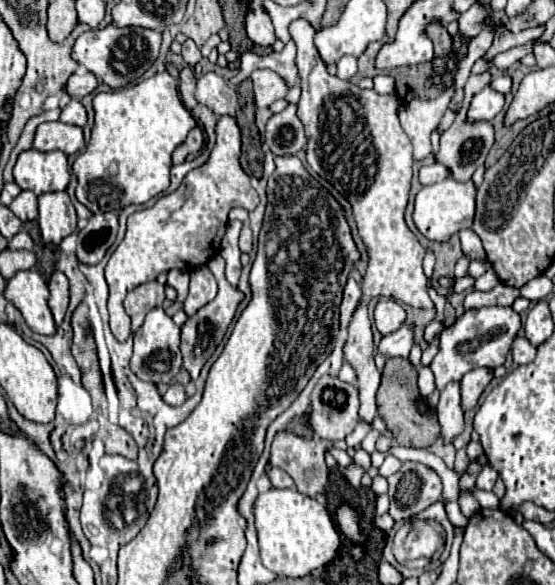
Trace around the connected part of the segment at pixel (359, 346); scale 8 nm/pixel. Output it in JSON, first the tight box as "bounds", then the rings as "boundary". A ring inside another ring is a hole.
{"bounds":[290,20,434,422],"boundary":[[[294,20],[290,24],[290,36],[298,46],[298,56],[296,56],[296,64],[298,64],[298,76],[300,76],[300,86],[302,86],[302,96],[298,102],[298,118],[304,122],[306,126],[306,136],[308,136],[308,164],[312,166],[312,170],[328,180],[352,206],[354,212],[354,222],[358,226],[358,236],[362,238],[364,246],[366,246],[366,254],[368,254],[368,268],[366,274],[362,276],[360,282],[360,290],[362,290],[362,300],[358,304],[358,308],[354,310],[354,316],[350,320],[348,326],[348,340],[344,346],[344,360],[348,360],[356,374],[358,374],[358,392],[360,392],[360,418],[366,422],[372,422],[374,416],[378,414],[376,410],[376,390],[380,386],[380,374],[374,366],[374,342],[372,342],[372,330],[370,330],[370,318],[368,318],[368,304],[372,298],[394,298],[396,302],[402,304],[410,304],[414,308],[434,308],[434,302],[428,296],[428,278],[422,270],[422,258],[424,258],[424,248],[418,242],[416,234],[406,226],[404,220],[404,212],[408,206],[408,194],[410,194],[410,180],[412,180],[412,142],[410,138],[404,134],[400,120],[398,120],[398,106],[400,100],[396,94],[390,96],[378,96],[374,90],[360,90],[358,86],[354,86],[352,82],[344,82],[336,76],[330,76],[326,66],[322,64],[322,58],[318,56],[318,50],[314,48],[314,28],[310,28],[310,24],[306,24],[306,20]],[[338,100],[354,100],[354,118],[348,116],[348,120],[352,120],[352,124],[340,124],[344,120],[344,116],[340,114],[342,110],[332,110],[334,102]]]}

